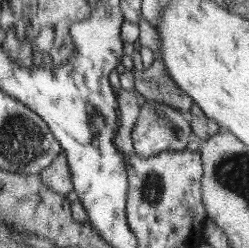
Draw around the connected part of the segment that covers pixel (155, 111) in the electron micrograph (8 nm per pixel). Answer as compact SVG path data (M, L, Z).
M146 100L130 134L134 151L147 158L168 150L183 150L192 132L188 114L166 103Z

